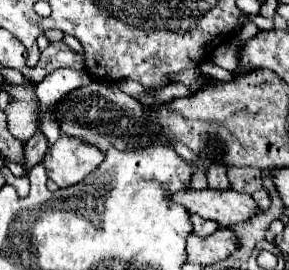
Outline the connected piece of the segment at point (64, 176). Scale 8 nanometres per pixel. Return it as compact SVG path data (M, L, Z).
M62 134L44 158L44 166L50 180L60 188L68 188L82 182L102 160L104 156L98 148L90 148L90 144L82 144L80 138Z

